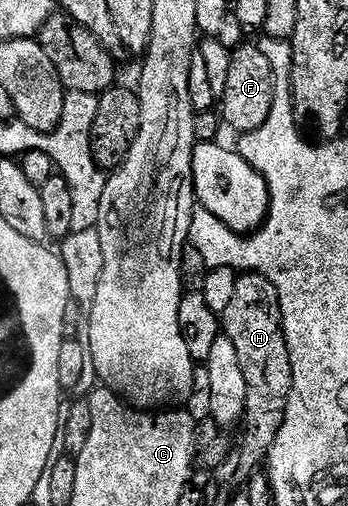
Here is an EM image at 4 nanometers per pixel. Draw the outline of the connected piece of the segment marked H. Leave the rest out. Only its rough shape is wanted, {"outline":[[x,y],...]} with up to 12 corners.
{"outline":[[237,276],[222,329],[246,375],[237,475],[267,462],[292,364],[274,283]]}

